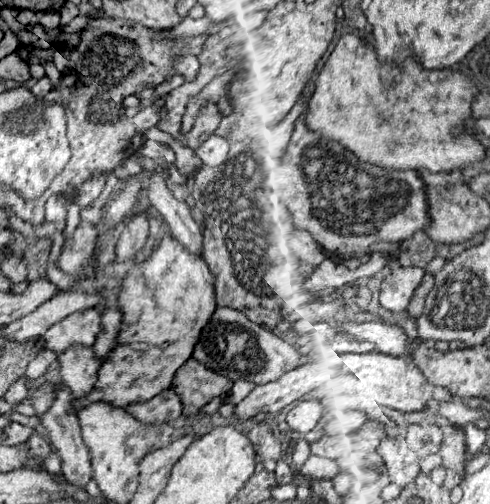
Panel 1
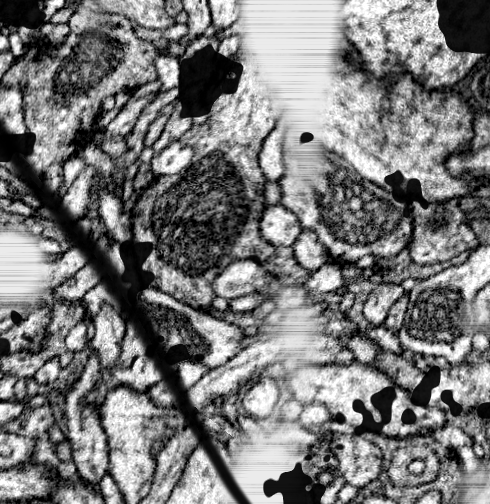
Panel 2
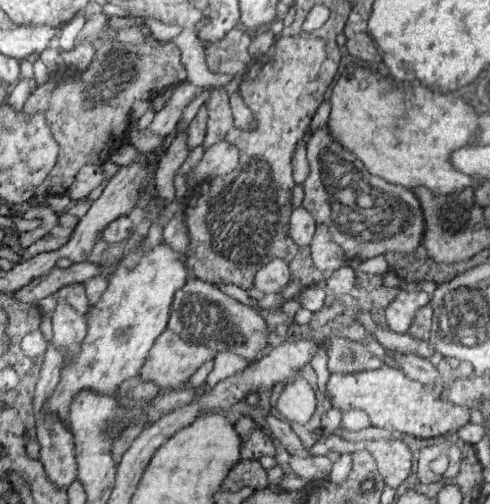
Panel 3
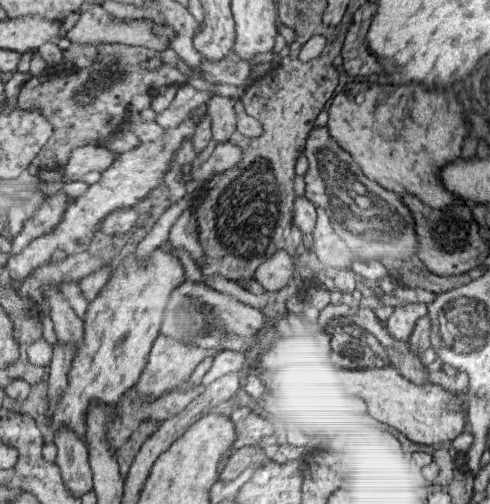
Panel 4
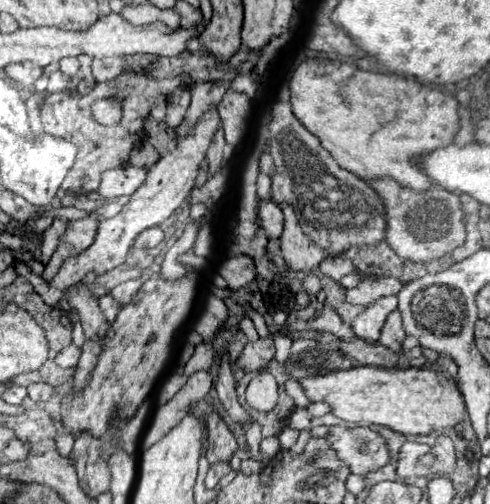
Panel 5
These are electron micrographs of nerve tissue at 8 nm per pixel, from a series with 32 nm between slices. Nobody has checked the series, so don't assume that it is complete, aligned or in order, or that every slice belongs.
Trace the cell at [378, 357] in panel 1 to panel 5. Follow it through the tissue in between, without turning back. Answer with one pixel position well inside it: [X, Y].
[412, 402]

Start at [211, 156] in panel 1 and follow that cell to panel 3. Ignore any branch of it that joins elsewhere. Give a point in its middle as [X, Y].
[223, 157]

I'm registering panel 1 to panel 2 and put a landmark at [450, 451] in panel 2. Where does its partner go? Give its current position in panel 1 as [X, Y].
[456, 425]

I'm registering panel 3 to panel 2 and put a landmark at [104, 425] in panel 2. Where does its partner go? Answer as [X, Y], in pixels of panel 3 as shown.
[71, 428]

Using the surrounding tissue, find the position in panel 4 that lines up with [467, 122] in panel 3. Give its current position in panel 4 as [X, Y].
[463, 130]

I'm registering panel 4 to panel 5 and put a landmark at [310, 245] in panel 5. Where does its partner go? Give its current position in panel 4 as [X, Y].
[342, 244]

